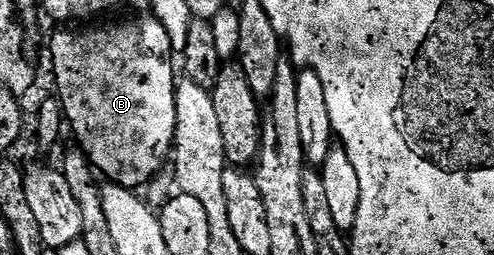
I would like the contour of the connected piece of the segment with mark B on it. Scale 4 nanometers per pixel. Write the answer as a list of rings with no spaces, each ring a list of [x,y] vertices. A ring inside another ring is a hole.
[[[146,17],[126,23],[116,23],[98,29],[86,31],[60,31],[50,43],[50,55],[54,77],[58,87],[58,100],[61,104],[65,120],[70,125],[78,139],[77,144],[88,154],[88,159],[93,166],[101,173],[105,173],[108,179],[124,188],[138,189],[138,186],[148,182],[162,167],[167,155],[171,154],[175,144],[176,136],[176,75],[174,75],[174,63],[172,61],[172,39],[165,25],[152,18]]]

